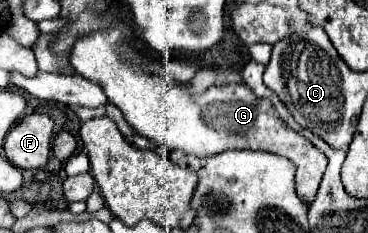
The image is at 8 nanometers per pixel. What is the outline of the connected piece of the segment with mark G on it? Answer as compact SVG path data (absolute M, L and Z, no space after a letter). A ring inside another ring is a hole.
M117 22L115 26L99 28L97 32L79 36L71 48L69 62L83 78L99 82L133 130L167 150L179 150L183 154L207 160L225 150L263 150L289 158L297 166L295 190L307 204L315 198L321 176L327 166L327 158L309 140L289 130L269 100L259 100L245 84L211 86L209 90L195 94L189 90L189 82L177 82L171 76L153 74L145 68L139 52L131 58L123 56L123 48L133 48L135 28L129 22Z

